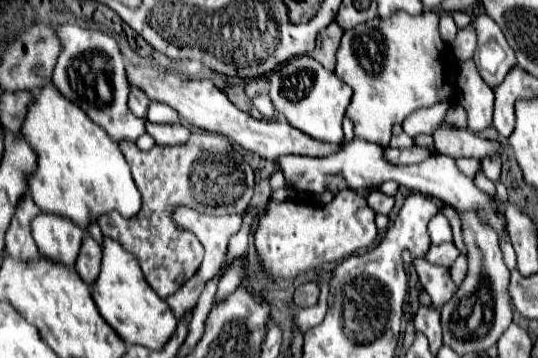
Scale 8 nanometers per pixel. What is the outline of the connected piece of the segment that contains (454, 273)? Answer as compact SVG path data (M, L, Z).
M459 255L457 257L457 261L455 261L455 265L453 265L453 269L451 269L451 277L453 277L453 281L457 283L457 285L461 285L463 283L463 279L465 279L465 257L463 255Z

